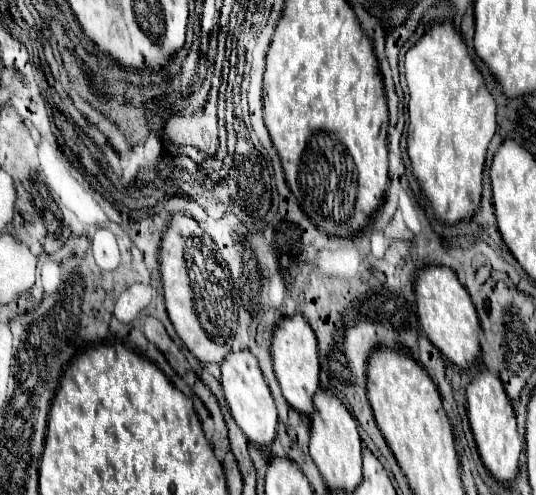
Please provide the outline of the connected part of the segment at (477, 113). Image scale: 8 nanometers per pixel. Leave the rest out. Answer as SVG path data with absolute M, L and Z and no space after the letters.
M452 22L434 24L404 58L404 76L408 82L408 138L406 152L410 158L410 170L418 180L422 194L434 210L434 218L442 224L456 224L480 208L482 198L482 174L488 144L496 132L496 104L484 86L484 78L474 66L462 34Z

